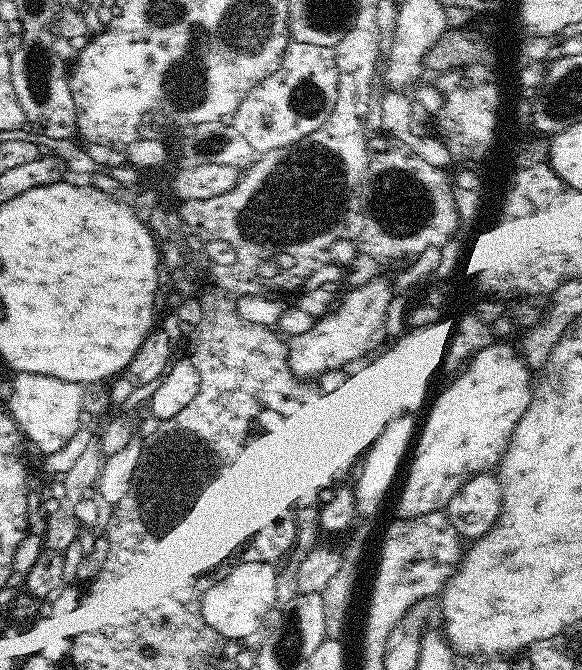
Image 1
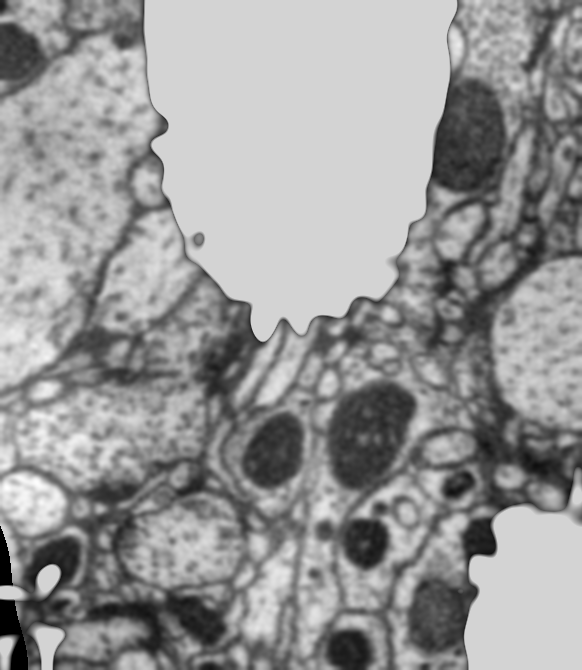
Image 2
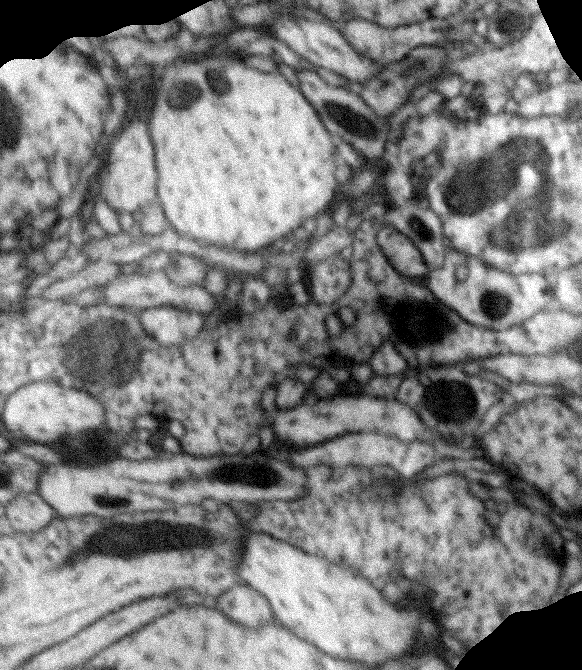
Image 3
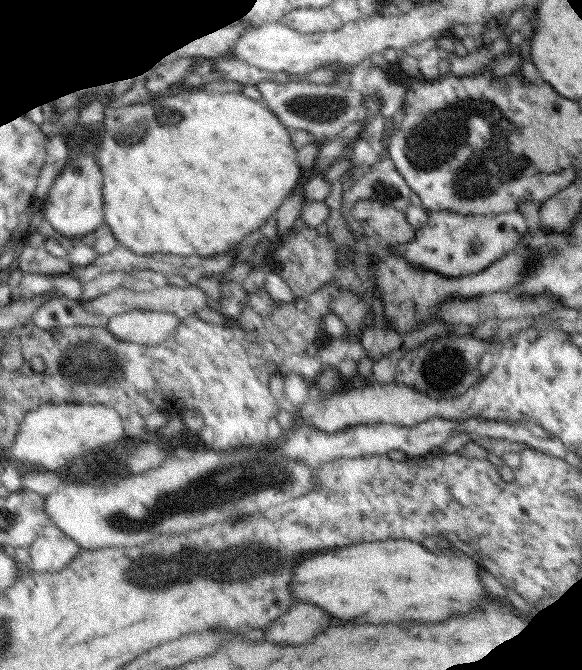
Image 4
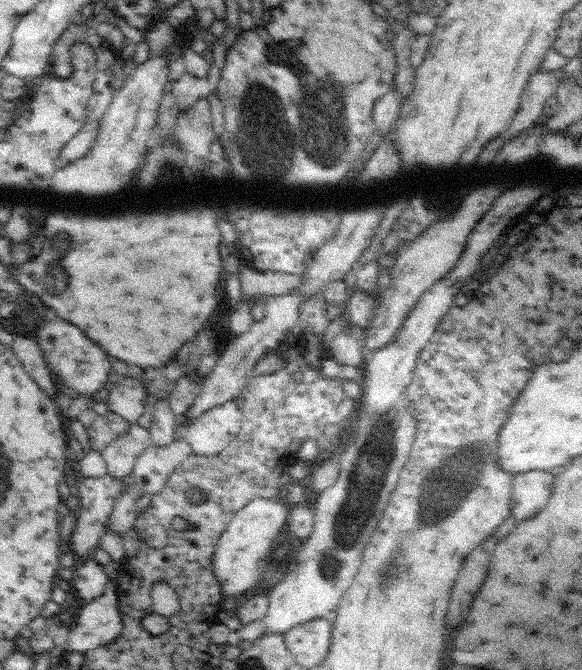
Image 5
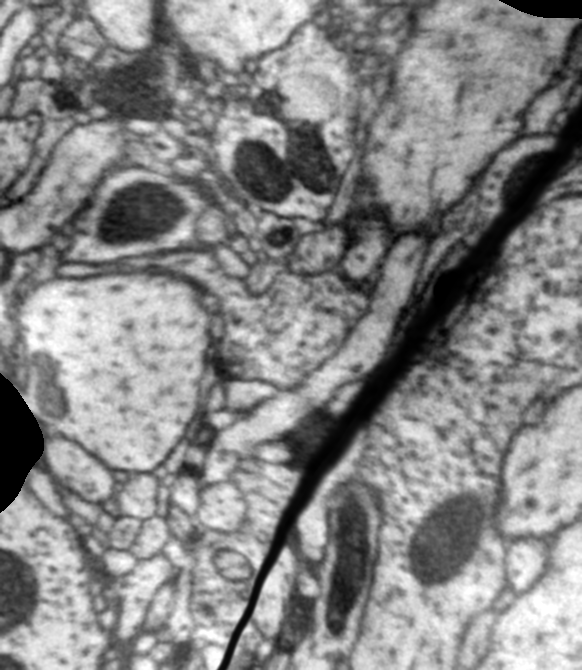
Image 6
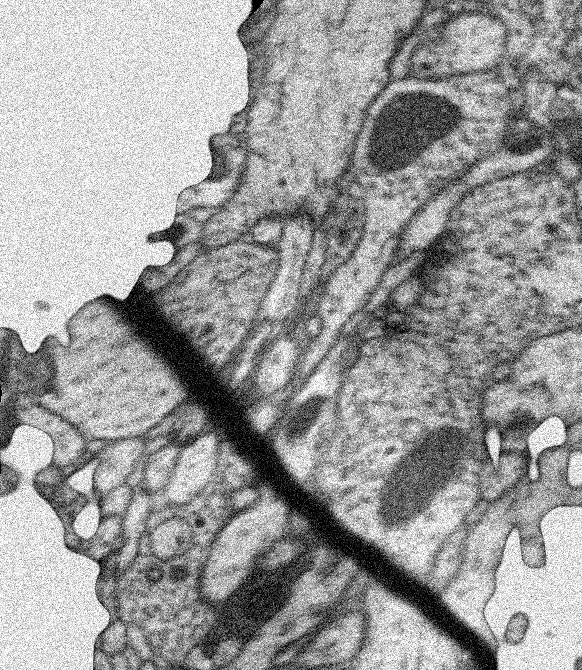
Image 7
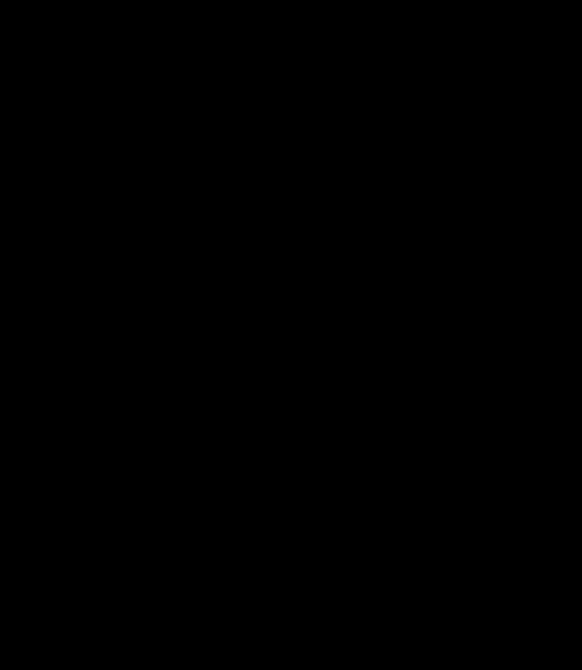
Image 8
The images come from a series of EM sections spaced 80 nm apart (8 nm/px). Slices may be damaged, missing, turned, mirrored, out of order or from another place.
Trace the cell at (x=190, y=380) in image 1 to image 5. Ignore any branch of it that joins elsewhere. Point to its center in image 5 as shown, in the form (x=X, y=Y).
(x=214, y=432)

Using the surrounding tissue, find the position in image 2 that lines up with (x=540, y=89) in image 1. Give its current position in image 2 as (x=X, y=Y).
(x=94, y=560)

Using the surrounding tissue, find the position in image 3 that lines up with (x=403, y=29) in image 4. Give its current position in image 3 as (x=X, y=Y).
(x=471, y=71)

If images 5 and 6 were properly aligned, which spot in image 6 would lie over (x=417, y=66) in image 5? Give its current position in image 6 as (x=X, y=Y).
(x=385, y=89)

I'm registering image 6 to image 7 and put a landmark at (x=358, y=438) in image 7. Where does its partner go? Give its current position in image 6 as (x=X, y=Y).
(x=390, y=472)

